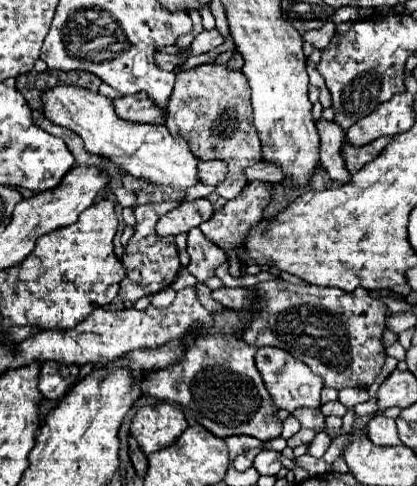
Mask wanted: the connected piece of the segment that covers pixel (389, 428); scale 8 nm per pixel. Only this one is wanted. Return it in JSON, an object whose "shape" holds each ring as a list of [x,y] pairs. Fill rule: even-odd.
{"shape":[[[375,416],[367,424],[367,434],[377,446],[399,446],[399,434],[397,434],[397,424],[393,418],[387,416]]]}

